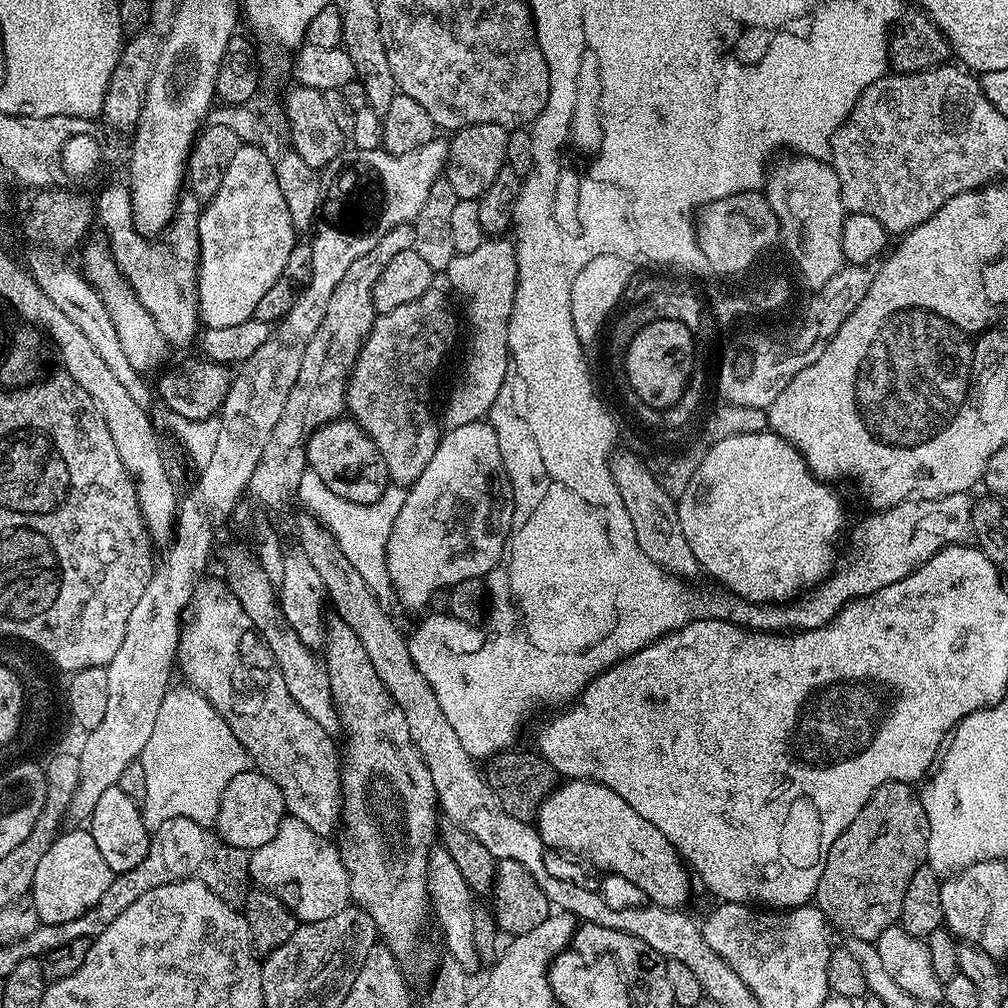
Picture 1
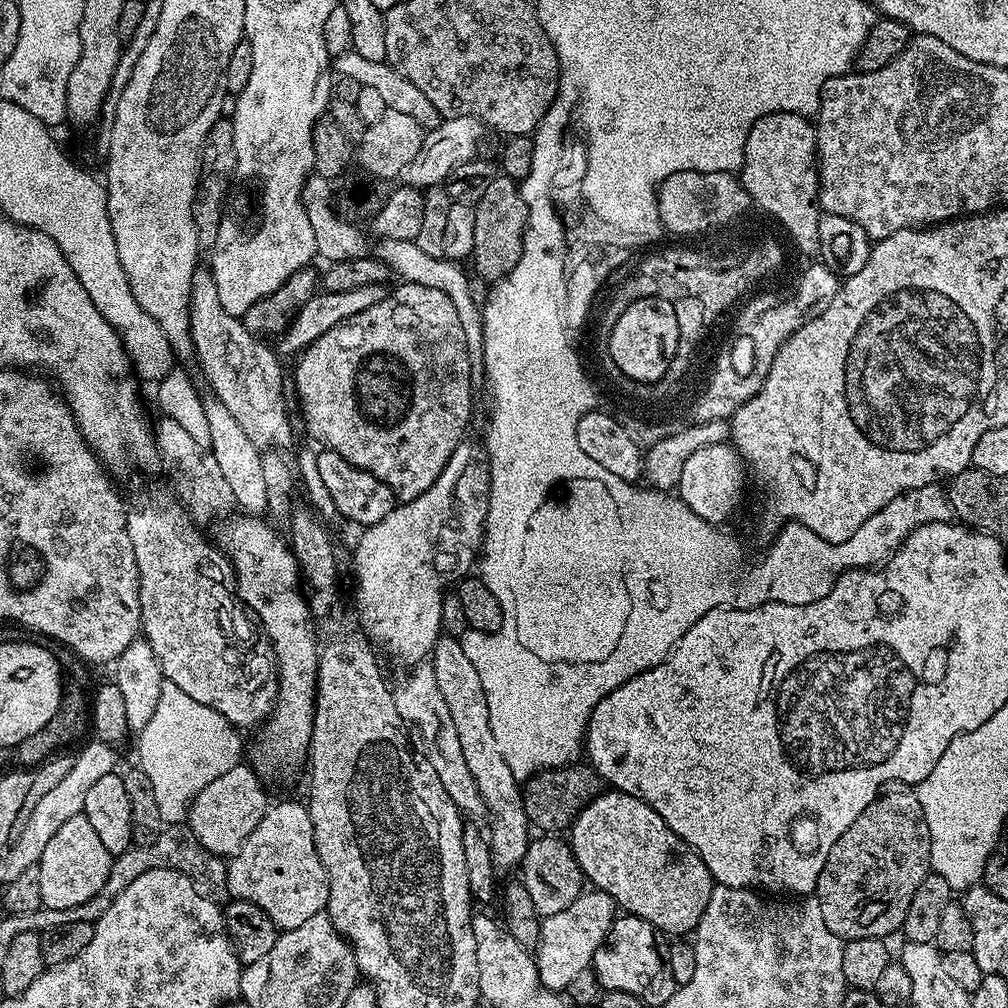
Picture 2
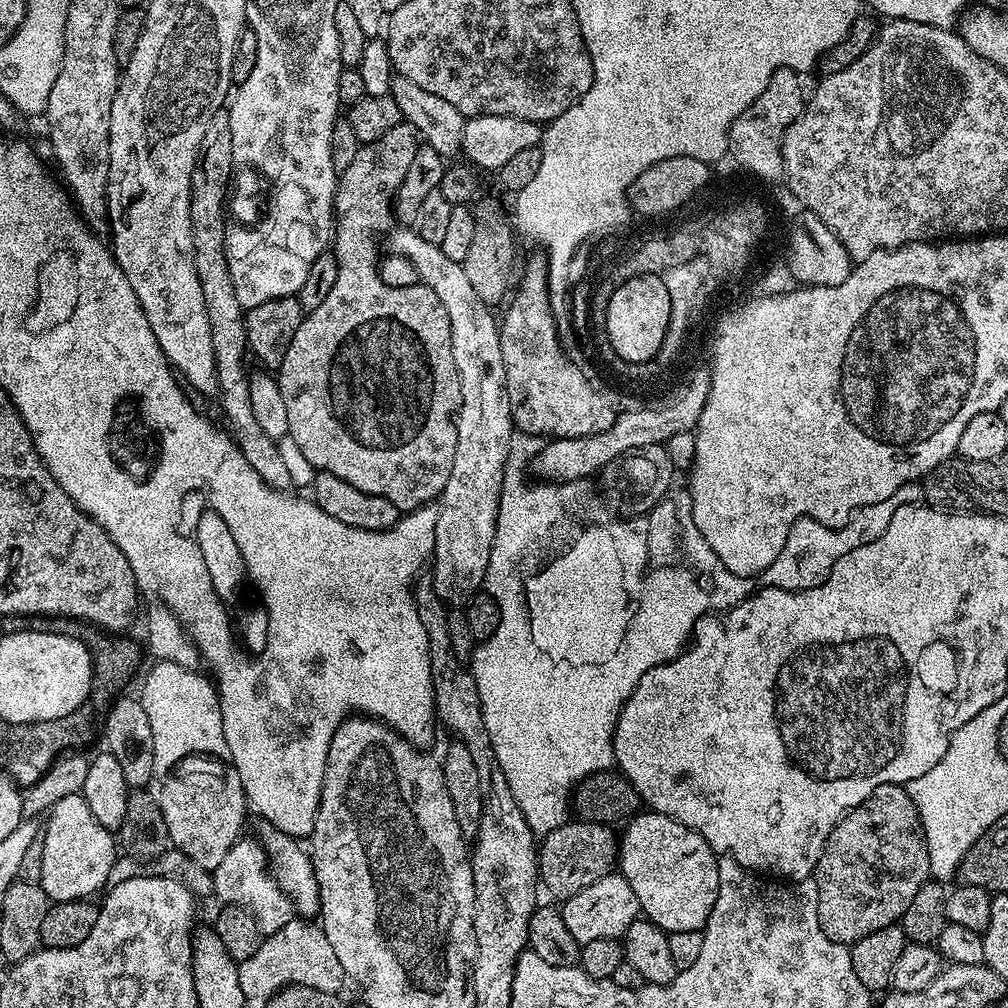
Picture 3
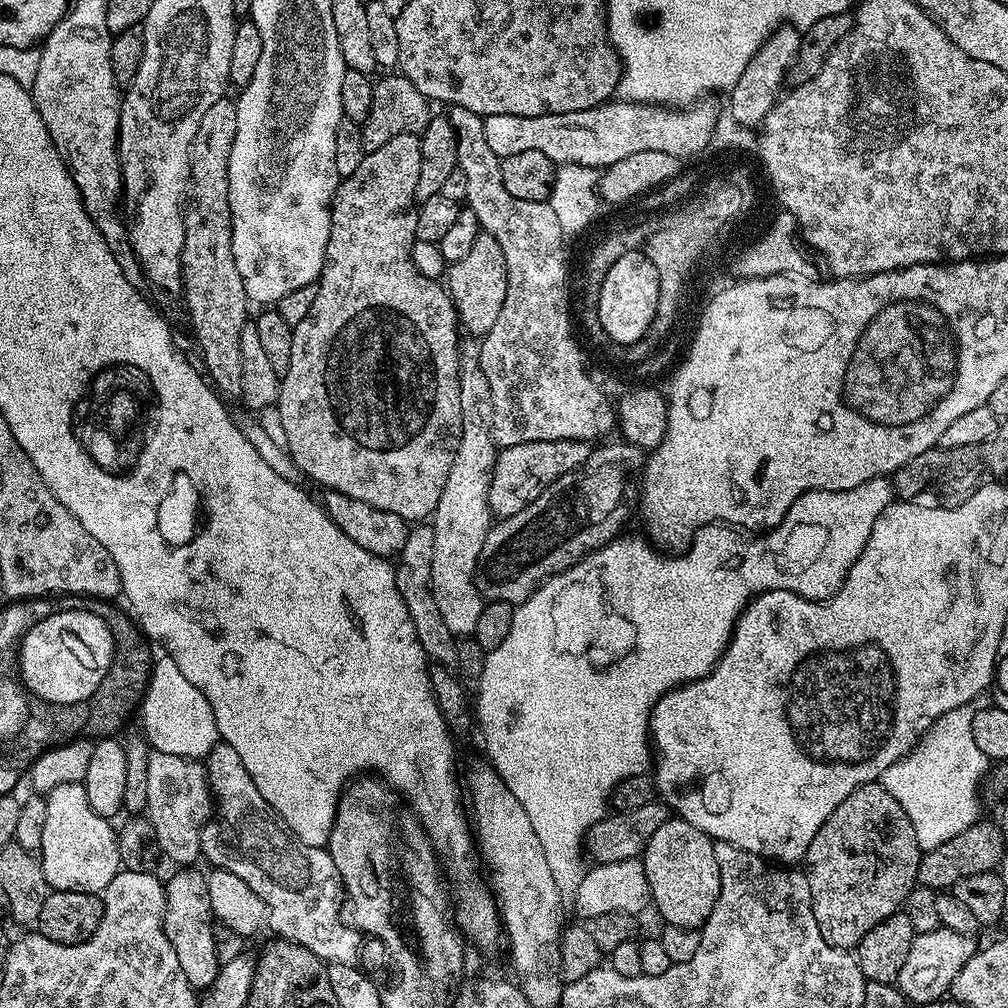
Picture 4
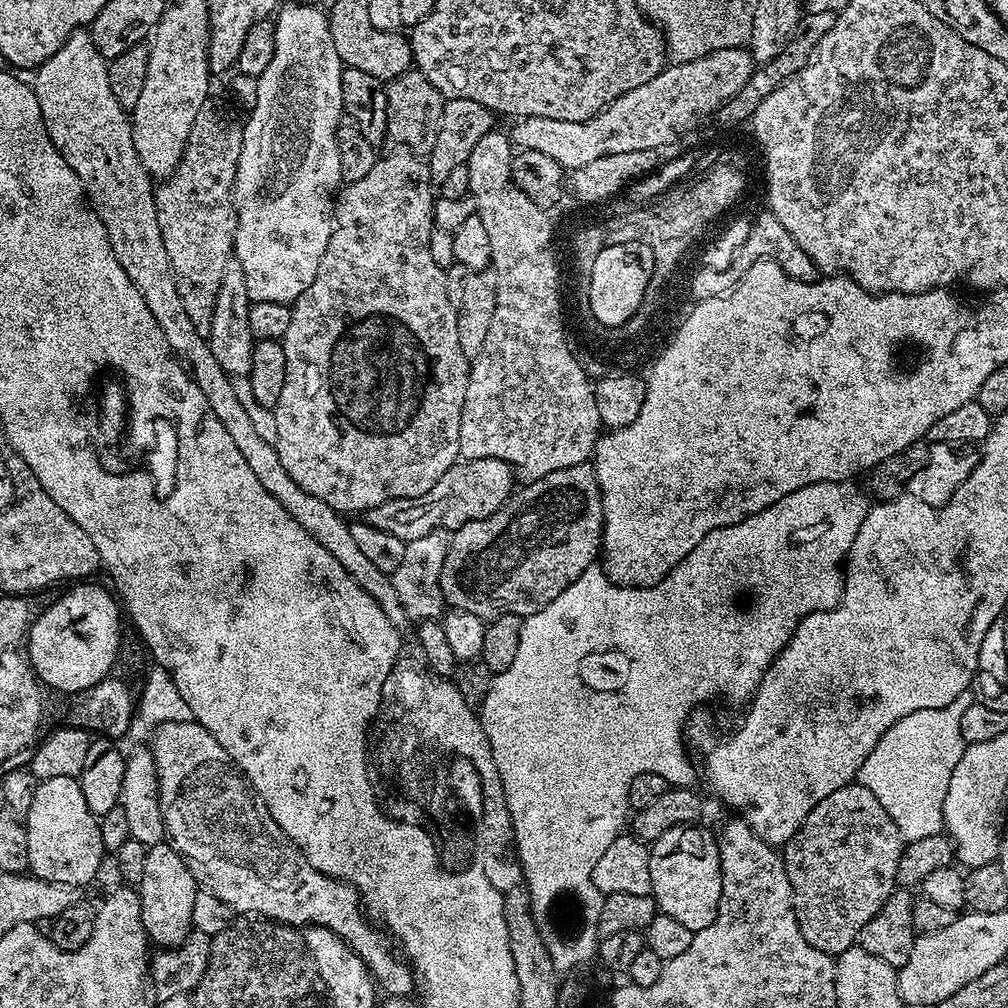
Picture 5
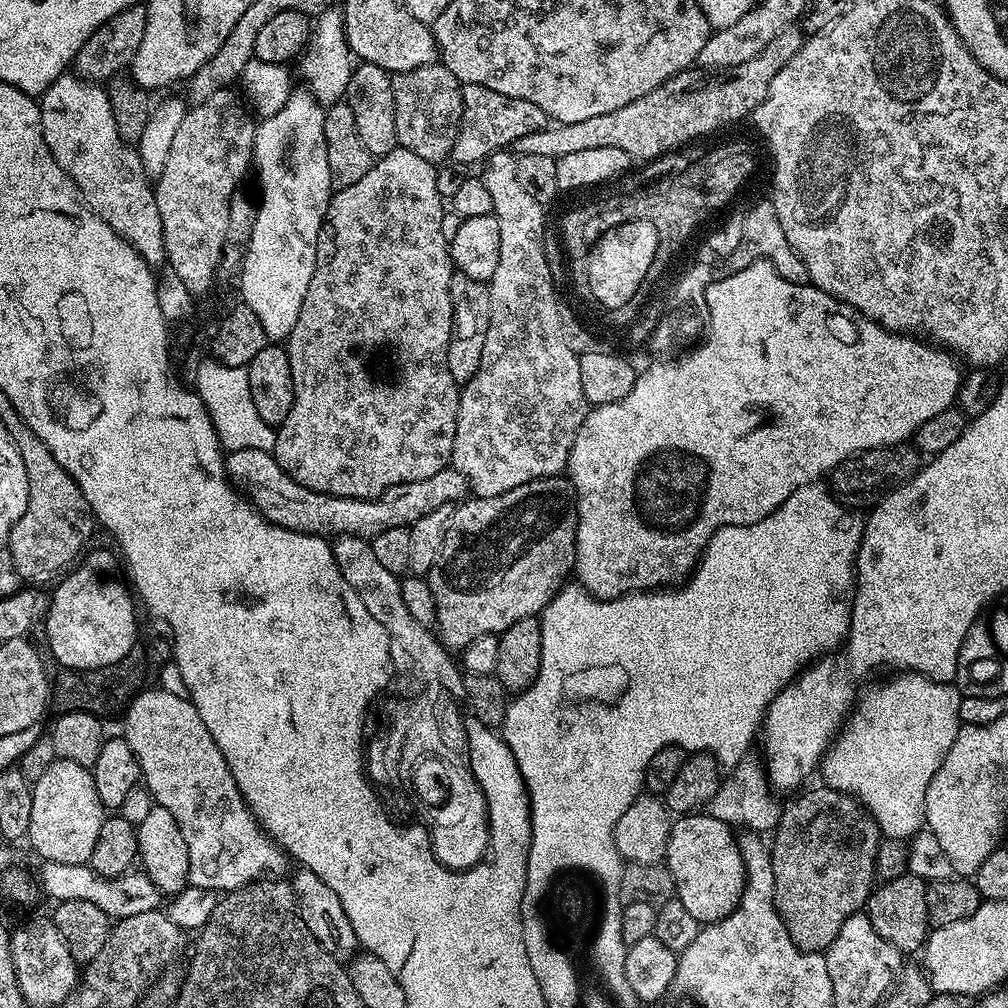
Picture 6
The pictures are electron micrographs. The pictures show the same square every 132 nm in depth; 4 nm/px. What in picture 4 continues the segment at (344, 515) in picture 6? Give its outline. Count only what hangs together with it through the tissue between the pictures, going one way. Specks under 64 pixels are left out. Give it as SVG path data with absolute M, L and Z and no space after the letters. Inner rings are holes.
M555 440L554 442L530 442L500 448L496 464L492 467L492 481L488 491L488 504L496 518L513 516L518 510L526 510L550 482L558 482L562 474L579 472L584 467L590 451L586 440Z

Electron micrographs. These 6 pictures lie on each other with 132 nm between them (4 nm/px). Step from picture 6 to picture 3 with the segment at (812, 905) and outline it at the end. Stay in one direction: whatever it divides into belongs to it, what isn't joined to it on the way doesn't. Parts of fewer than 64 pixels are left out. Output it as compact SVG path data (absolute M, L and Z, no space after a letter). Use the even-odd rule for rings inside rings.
M878 786L866 802L836 823L816 867L818 918L826 938L851 946L874 930L899 922L931 874L924 827L907 787Z

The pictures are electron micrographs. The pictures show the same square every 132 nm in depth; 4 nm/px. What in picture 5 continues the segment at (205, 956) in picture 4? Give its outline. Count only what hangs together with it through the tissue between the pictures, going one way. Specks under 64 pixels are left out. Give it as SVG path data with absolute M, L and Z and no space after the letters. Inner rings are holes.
M157 842L148 849L145 870L138 877L147 923L151 933L168 944L179 945L187 940L194 928L192 915L198 897L193 865L168 842ZM193 872L193 873L192 873ZM140 883L140 884L139 884Z

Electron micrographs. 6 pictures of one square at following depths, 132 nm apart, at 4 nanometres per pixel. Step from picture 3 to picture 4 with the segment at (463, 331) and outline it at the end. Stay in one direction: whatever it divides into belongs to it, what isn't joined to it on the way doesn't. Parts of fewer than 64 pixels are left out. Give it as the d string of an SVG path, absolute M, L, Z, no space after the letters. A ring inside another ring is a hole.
M465 339L460 345L460 397L462 398L462 434L458 442L458 450L454 454L454 462L450 466L450 474L446 478L446 486L442 490L442 498L438 498L438 506L430 517L434 530L434 566L432 567L432 597L438 606L438 614L442 614L442 622L450 626L453 636L468 638L475 633L478 618L482 618L485 599L476 588L476 567L482 554L482 546L486 542L488 532L492 529L494 517L488 504L488 491L492 481L492 467L496 464L498 445L493 442L486 416L480 413L480 404L488 404L488 383L486 374L480 369L480 344L475 339Z

